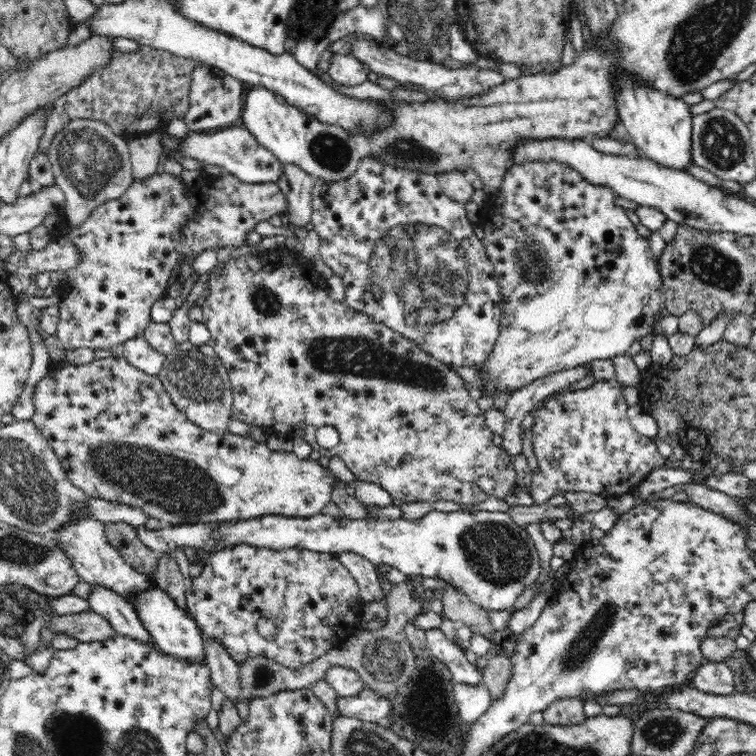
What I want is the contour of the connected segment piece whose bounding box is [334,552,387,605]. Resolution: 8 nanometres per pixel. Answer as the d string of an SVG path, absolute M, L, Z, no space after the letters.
M341 552L334 556L349 570L357 582L360 602L366 604L372 601L382 601L385 605L386 587L381 582L374 563L353 552Z

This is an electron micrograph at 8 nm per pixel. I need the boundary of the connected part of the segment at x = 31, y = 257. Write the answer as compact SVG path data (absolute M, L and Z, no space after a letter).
M68 237L52 238L45 248L36 251L19 251L3 261L9 274L16 274L26 281L39 272L68 271L80 262L80 251Z

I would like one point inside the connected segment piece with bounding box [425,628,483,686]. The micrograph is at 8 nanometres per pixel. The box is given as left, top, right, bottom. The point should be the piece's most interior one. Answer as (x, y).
(445, 650)

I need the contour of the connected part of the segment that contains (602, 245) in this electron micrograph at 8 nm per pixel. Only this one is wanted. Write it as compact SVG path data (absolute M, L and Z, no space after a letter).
M535 161L524 165L512 164L506 175L504 175L500 191L488 196L482 207L480 226L484 229L482 242L489 259L494 265L495 277L499 284L501 317L498 340L496 340L492 352L488 354L486 364L477 369L481 379L485 382L486 396L493 394L495 390L498 393L508 390L512 394L519 388L528 386L528 383L534 382L534 380L543 376L586 365L592 360L608 360L614 358L614 356L624 354L636 340L640 340L646 334L653 332L653 328L662 320L662 317L658 317L662 314L662 310L664 316L666 316L665 307L668 291L663 286L659 264L654 260L648 240L638 234L635 225L626 216L625 209L614 203L615 196L616 193L612 189L602 185L592 185L584 180L584 176L580 176L576 169L556 161Z

